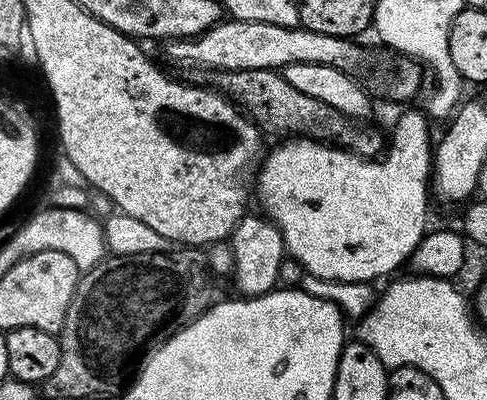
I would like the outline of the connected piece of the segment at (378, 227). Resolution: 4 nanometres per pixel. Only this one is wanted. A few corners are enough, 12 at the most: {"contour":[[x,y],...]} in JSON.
{"contour":[[434,136],[284,138],[254,196],[291,259],[376,282],[428,227]]}

